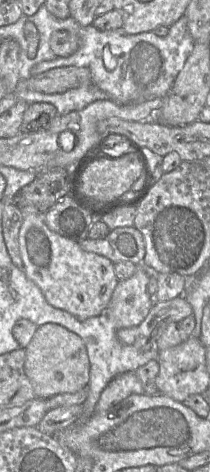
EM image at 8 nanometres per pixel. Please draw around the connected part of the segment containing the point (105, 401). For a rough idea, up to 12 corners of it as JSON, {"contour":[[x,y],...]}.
{"contour":[[135,372],[112,379],[95,407],[101,413],[132,394],[144,394]]}

